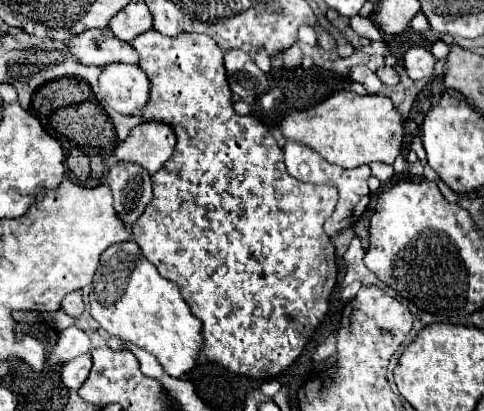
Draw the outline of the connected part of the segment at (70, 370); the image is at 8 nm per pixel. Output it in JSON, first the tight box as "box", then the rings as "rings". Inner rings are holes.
{"box":[61,354,91,390],"rings":[[[85,354],[85,356],[77,356],[69,362],[65,362],[65,366],[61,370],[61,378],[67,388],[79,390],[83,386],[83,382],[89,378],[89,372],[91,372],[91,356]]]}

